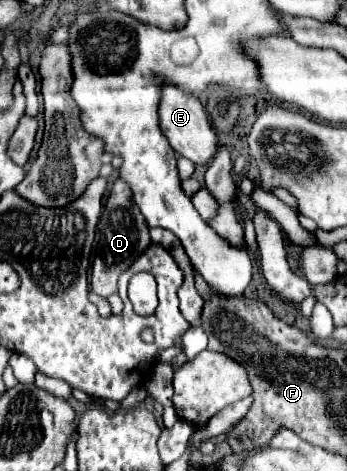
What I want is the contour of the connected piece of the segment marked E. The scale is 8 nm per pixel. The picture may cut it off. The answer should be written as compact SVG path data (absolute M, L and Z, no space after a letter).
M164 83L160 89L162 89L160 91L160 105L158 105L160 129L166 135L166 139L170 141L170 147L178 155L190 159L194 165L208 165L212 161L212 157L216 155L220 143L218 143L216 131L208 123L202 103L194 95L182 91L178 85Z

